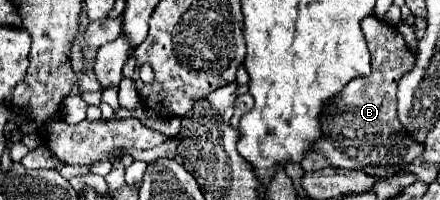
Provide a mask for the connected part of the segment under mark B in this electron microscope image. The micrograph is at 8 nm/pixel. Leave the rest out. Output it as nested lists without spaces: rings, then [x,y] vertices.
[[[368,16],[362,20],[362,30],[372,54],[372,74],[370,78],[352,80],[340,96],[326,104],[320,116],[324,134],[314,148],[336,168],[362,170],[376,178],[390,178],[400,174],[424,148],[424,144],[418,144],[410,134],[404,134],[406,128],[398,124],[396,114],[398,80],[414,66],[414,54],[406,48],[396,26],[382,24],[378,18]]]

